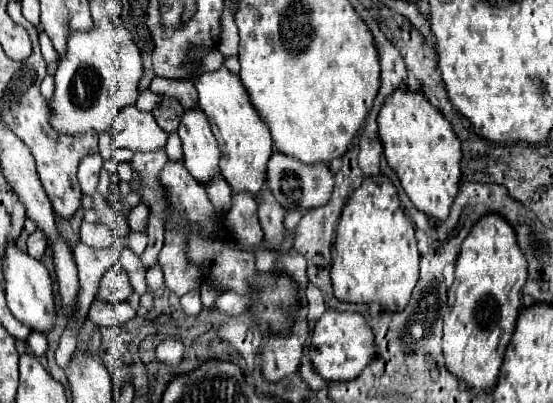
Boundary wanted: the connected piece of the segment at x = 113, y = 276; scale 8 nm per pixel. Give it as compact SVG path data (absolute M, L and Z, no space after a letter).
M116 262L102 276L102 280L98 284L98 290L96 290L96 300L108 302L108 304L118 304L118 302L128 300L130 294L132 294L132 286L128 282L128 274L120 266L120 262Z

